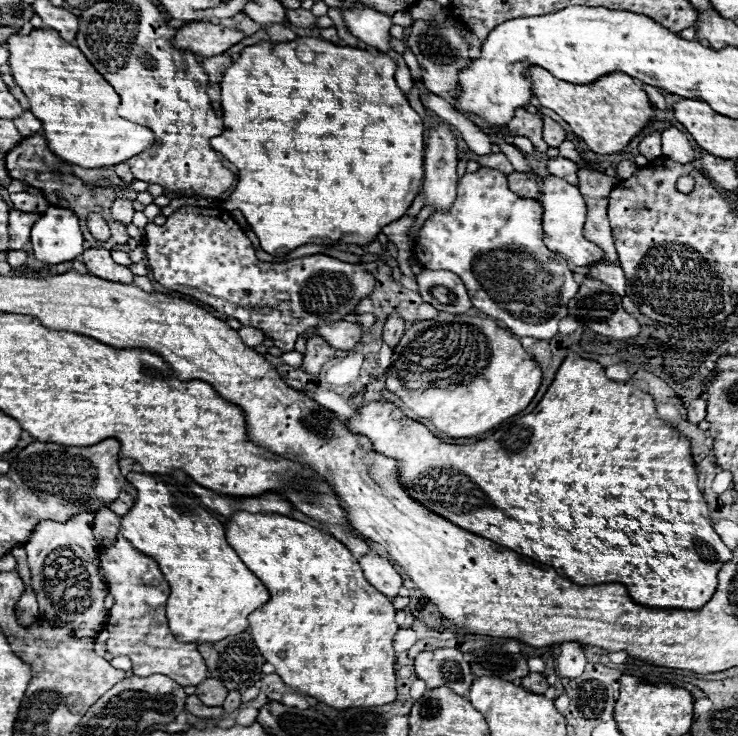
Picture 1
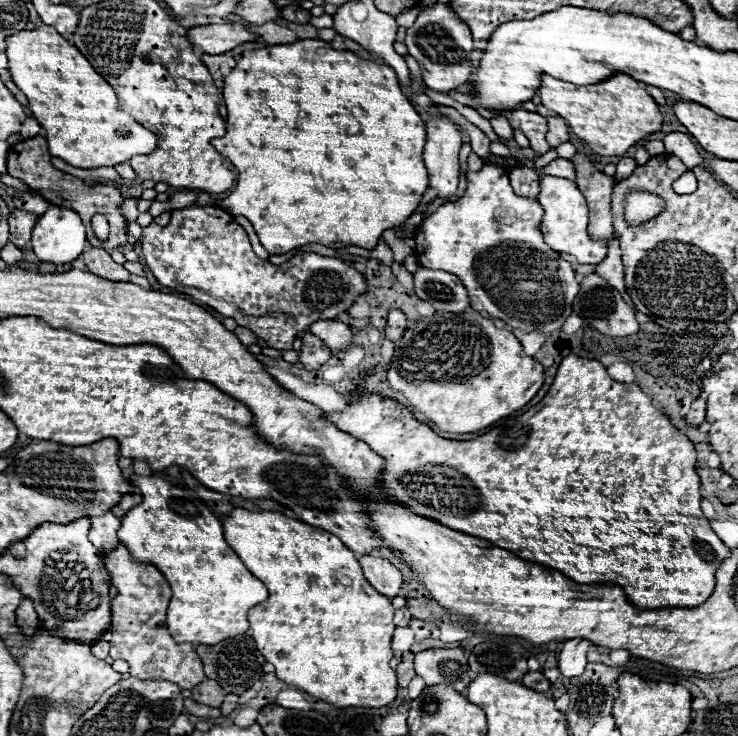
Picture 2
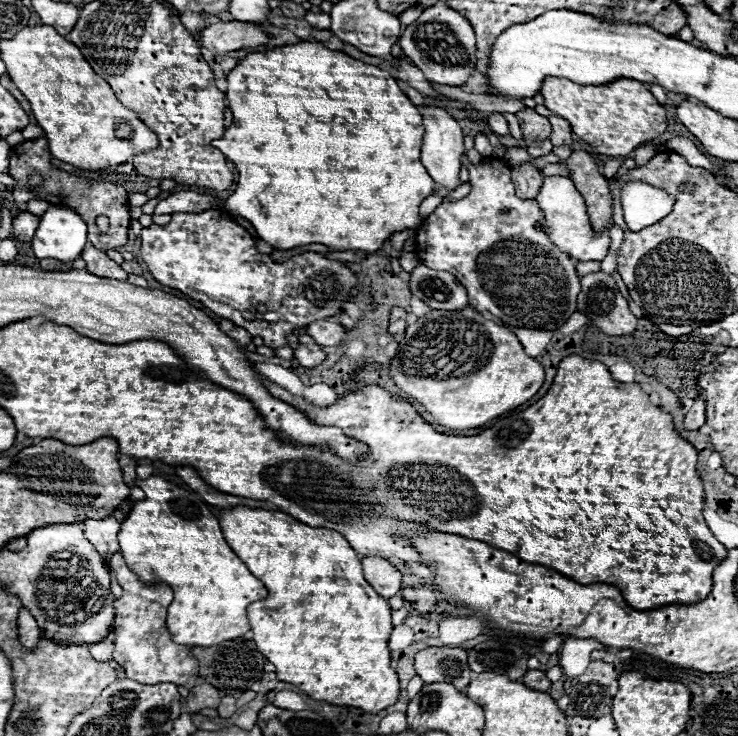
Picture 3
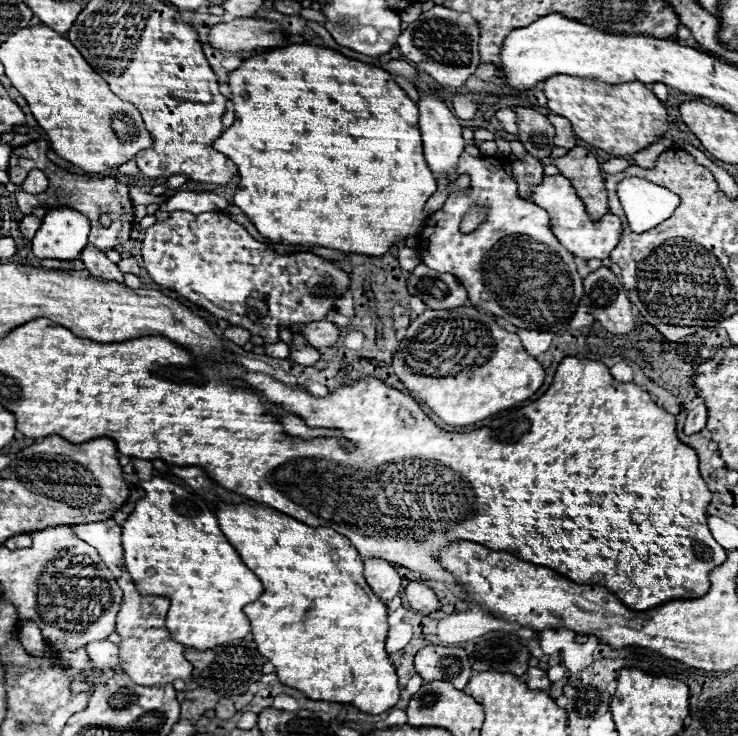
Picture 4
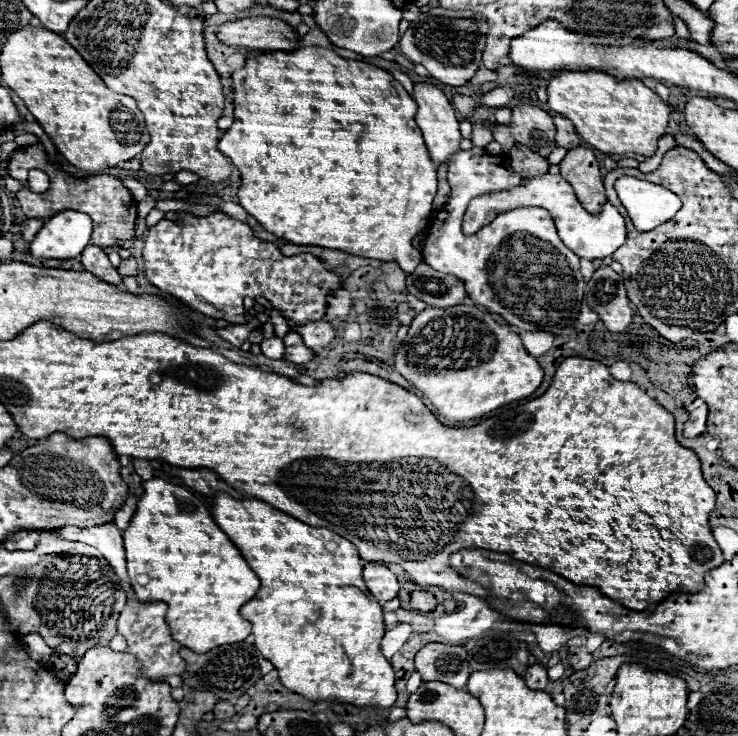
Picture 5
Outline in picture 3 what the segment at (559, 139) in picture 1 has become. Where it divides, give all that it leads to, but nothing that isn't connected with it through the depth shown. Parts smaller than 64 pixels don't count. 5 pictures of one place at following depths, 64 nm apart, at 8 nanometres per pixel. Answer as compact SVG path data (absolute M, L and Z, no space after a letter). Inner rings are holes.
M550 116L548 118L552 124L552 144L554 146L572 146L572 128L566 120L562 120L560 116Z

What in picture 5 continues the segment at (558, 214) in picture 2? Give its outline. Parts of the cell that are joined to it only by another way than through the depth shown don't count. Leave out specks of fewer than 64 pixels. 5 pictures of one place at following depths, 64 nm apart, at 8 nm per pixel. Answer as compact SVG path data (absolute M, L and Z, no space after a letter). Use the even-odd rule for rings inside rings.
M542 174L542 176L532 176L532 180L526 180L520 186L514 186L510 190L502 190L502 192L492 192L486 196L478 196L468 204L468 210L464 214L464 222L462 222L462 230L466 234L474 234L478 232L478 228L484 228L486 224L490 224L490 220L494 220L494 216L498 216L498 212L508 212L510 208L516 206L536 206L536 208L546 208L558 228L558 234L562 238L562 242L580 258L586 260L596 260L596 258L606 258L612 256L612 252L616 252L624 242L626 242L626 226L624 226L624 218L620 216L620 212L606 202L602 206L602 212L590 214L582 208L582 204L576 200L572 186L560 176L552 176L552 174Z

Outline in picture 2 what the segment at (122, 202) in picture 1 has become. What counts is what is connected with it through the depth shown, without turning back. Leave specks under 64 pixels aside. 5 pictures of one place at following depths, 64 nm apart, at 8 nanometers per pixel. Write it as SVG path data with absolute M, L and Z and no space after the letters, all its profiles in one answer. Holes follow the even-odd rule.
M126 198L122 204L120 204L120 210L122 210L122 214L124 214L124 218L128 220L128 222L134 222L136 218L138 218L138 208L136 208L136 200L134 198Z

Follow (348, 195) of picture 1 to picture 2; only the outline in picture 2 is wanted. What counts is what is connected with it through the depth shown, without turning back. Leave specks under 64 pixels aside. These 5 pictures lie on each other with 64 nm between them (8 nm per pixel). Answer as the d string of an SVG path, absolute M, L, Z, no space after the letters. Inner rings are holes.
M298 40L294 44L266 46L262 50L244 52L238 64L226 76L226 84L222 92L224 92L224 102L228 108L226 134L222 138L214 138L212 146L238 168L236 188L226 200L222 200L222 208L234 216L240 214L248 218L262 246L270 254L284 254L310 242L318 242L324 246L334 244L336 250L346 248L346 246L360 246L366 250L374 250L384 230L406 224L406 220L414 214L416 206L420 204L424 192L428 190L428 184L430 184L428 172L422 162L422 148L424 148L424 138L426 138L424 122L420 114L414 110L412 102L402 94L394 70L386 64L362 60L348 50L332 50L328 42L322 42L322 40Z

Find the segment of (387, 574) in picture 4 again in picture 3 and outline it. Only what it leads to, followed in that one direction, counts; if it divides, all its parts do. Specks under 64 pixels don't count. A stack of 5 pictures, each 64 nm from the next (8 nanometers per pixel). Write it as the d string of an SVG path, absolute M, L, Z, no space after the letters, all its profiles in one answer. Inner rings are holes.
M366 556L362 558L362 566L364 566L364 576L368 584L382 598L392 598L400 592L402 574L388 560L378 558L378 556Z

